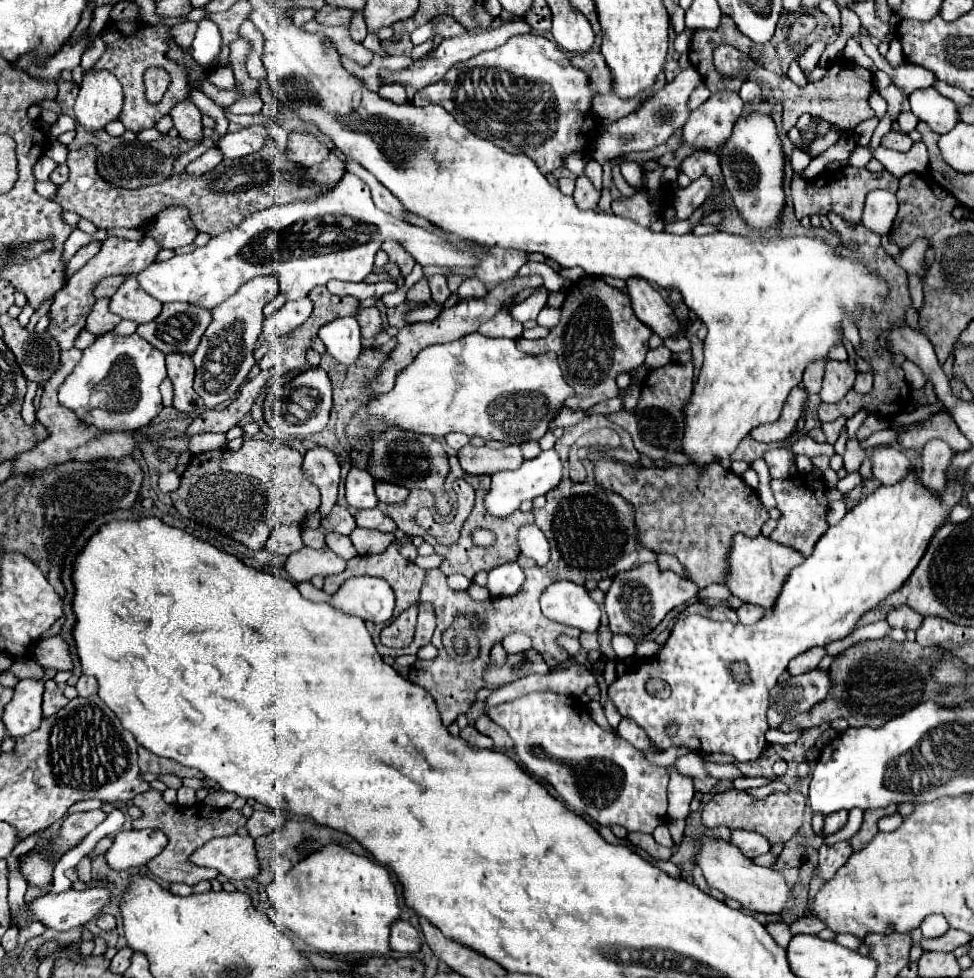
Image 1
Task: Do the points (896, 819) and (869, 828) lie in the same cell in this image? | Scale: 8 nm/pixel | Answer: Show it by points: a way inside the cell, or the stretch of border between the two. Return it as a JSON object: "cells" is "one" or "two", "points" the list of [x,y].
{"cells":"two","points":[[879,832],[879,820],[882,817],[898,812]]}

